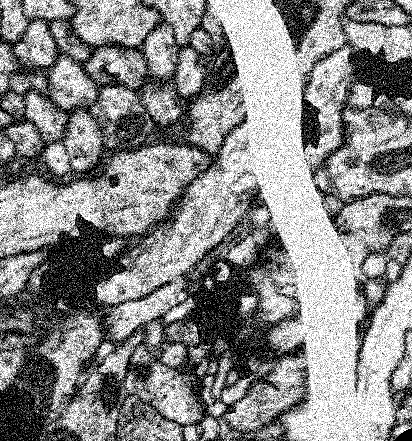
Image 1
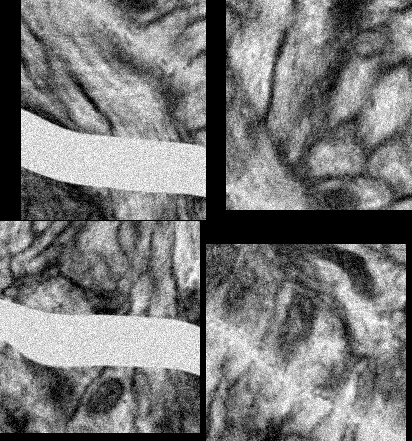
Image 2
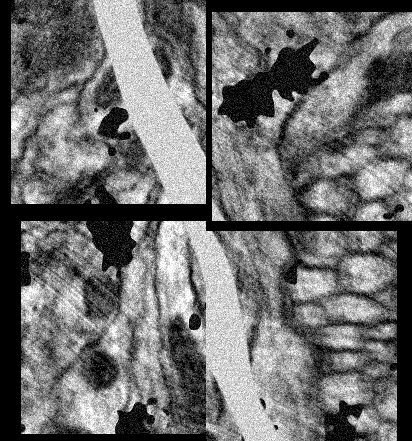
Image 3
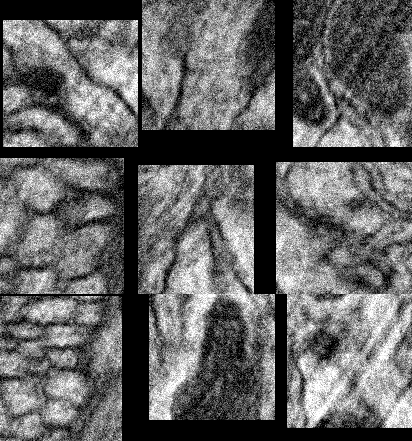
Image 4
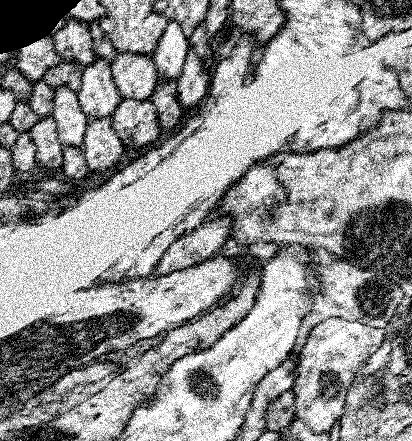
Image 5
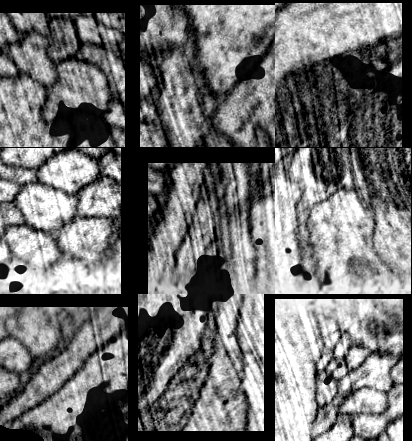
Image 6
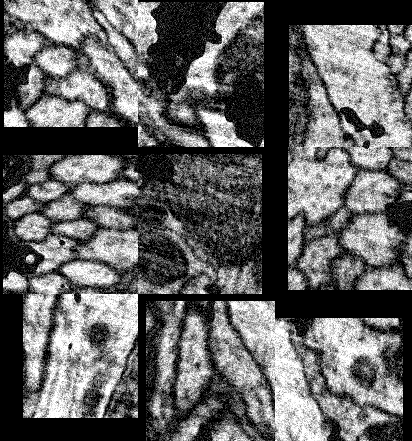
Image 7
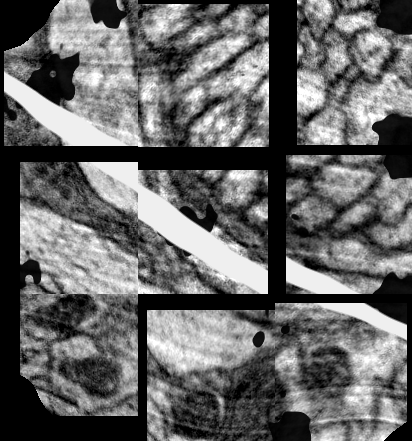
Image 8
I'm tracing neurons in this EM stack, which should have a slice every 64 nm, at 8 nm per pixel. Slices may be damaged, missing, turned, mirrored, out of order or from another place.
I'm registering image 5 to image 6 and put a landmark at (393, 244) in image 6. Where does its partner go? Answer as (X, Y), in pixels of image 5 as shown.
(374, 385)

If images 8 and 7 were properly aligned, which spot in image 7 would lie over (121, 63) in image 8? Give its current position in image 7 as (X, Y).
(62, 372)

